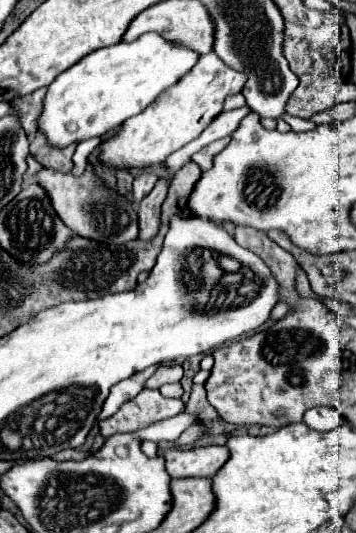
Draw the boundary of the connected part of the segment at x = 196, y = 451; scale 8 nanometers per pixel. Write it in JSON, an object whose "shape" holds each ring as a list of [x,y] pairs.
{"shape":[[[201,446],[201,448],[171,448],[165,454],[167,472],[171,478],[205,476],[213,478],[229,460],[227,446]]]}

